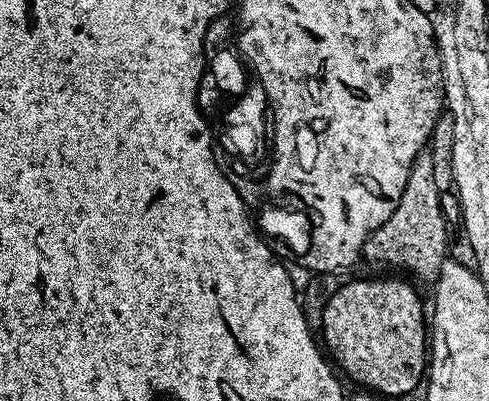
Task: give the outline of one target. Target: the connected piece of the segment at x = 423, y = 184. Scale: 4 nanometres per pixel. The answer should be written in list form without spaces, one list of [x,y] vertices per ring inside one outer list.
[[[428,149],[420,151],[407,177],[403,197],[399,197],[399,205],[395,205],[395,213],[391,213],[391,217],[387,217],[387,221],[383,221],[383,225],[367,237],[361,250],[364,262],[369,262],[373,267],[386,267],[389,273],[414,275],[409,276],[414,280],[436,280],[451,247],[441,199],[443,192],[435,185],[435,165],[431,165],[431,153]]]

